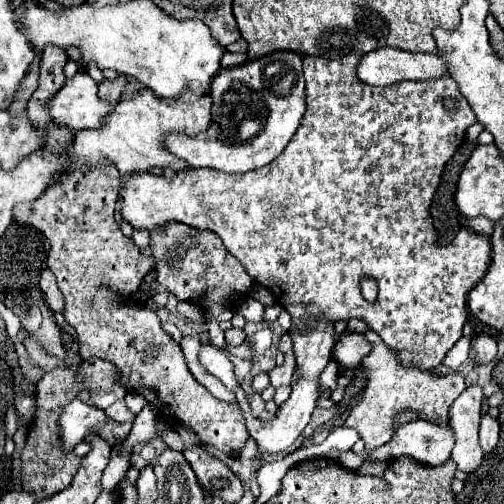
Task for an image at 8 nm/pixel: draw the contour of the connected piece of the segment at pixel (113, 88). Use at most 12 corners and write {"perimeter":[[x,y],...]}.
{"perimeter":[[127,76],[103,80],[99,84],[101,100],[119,102]]}

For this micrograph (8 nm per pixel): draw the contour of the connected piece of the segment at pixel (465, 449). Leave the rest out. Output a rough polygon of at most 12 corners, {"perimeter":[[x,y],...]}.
{"perimeter":[[467,387],[453,406],[451,458],[473,474],[483,462],[479,418],[484,396]]}

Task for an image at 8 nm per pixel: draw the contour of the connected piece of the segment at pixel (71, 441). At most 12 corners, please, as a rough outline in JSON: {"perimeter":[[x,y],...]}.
{"perimeter":[[73,400],[59,416],[59,448],[69,454],[107,414]]}

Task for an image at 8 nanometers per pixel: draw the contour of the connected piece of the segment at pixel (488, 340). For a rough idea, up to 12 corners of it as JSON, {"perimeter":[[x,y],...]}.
{"perimeter":[[489,334],[473,338],[477,364],[497,356],[497,342]]}

